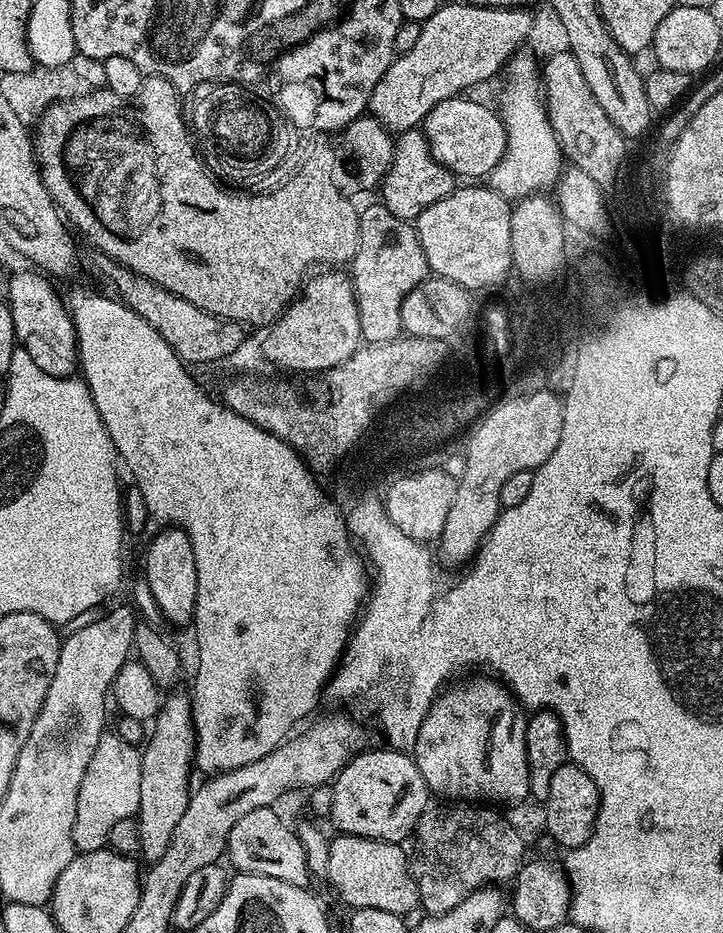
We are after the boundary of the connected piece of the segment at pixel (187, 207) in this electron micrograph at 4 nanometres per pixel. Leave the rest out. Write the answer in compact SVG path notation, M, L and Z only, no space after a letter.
M149 76L145 79L144 85L138 90L136 96L119 96L103 87L89 90L84 95L75 96L69 100L57 100L40 115L39 120L34 125L34 151L36 163L40 165L42 182L48 193L52 195L53 204L66 217L67 223L77 233L80 231L92 243L89 245L95 251L105 252L111 260L126 265L130 270L150 278L150 282L186 298L186 302L194 302L194 306L198 306L215 316L220 316L223 320L232 320L236 324L245 326L251 326L251 324L271 325L279 320L285 308L296 299L301 291L302 281L305 279L304 271L311 264L316 264L321 260L324 266L344 266L356 256L360 212L343 196L345 193L334 174L334 166L338 163L337 153L335 151L315 152L308 159L308 164L304 164L304 172L300 172L300 176L289 175L287 179L277 183L271 190L259 192L246 198L238 196L226 198L224 192L216 189L216 184L208 181L208 176L201 174L200 163L197 163L196 159L193 158L190 145L184 144L184 136L176 136L176 112L168 112L168 110L176 108L176 99L175 95L168 96L168 83L161 76Z

